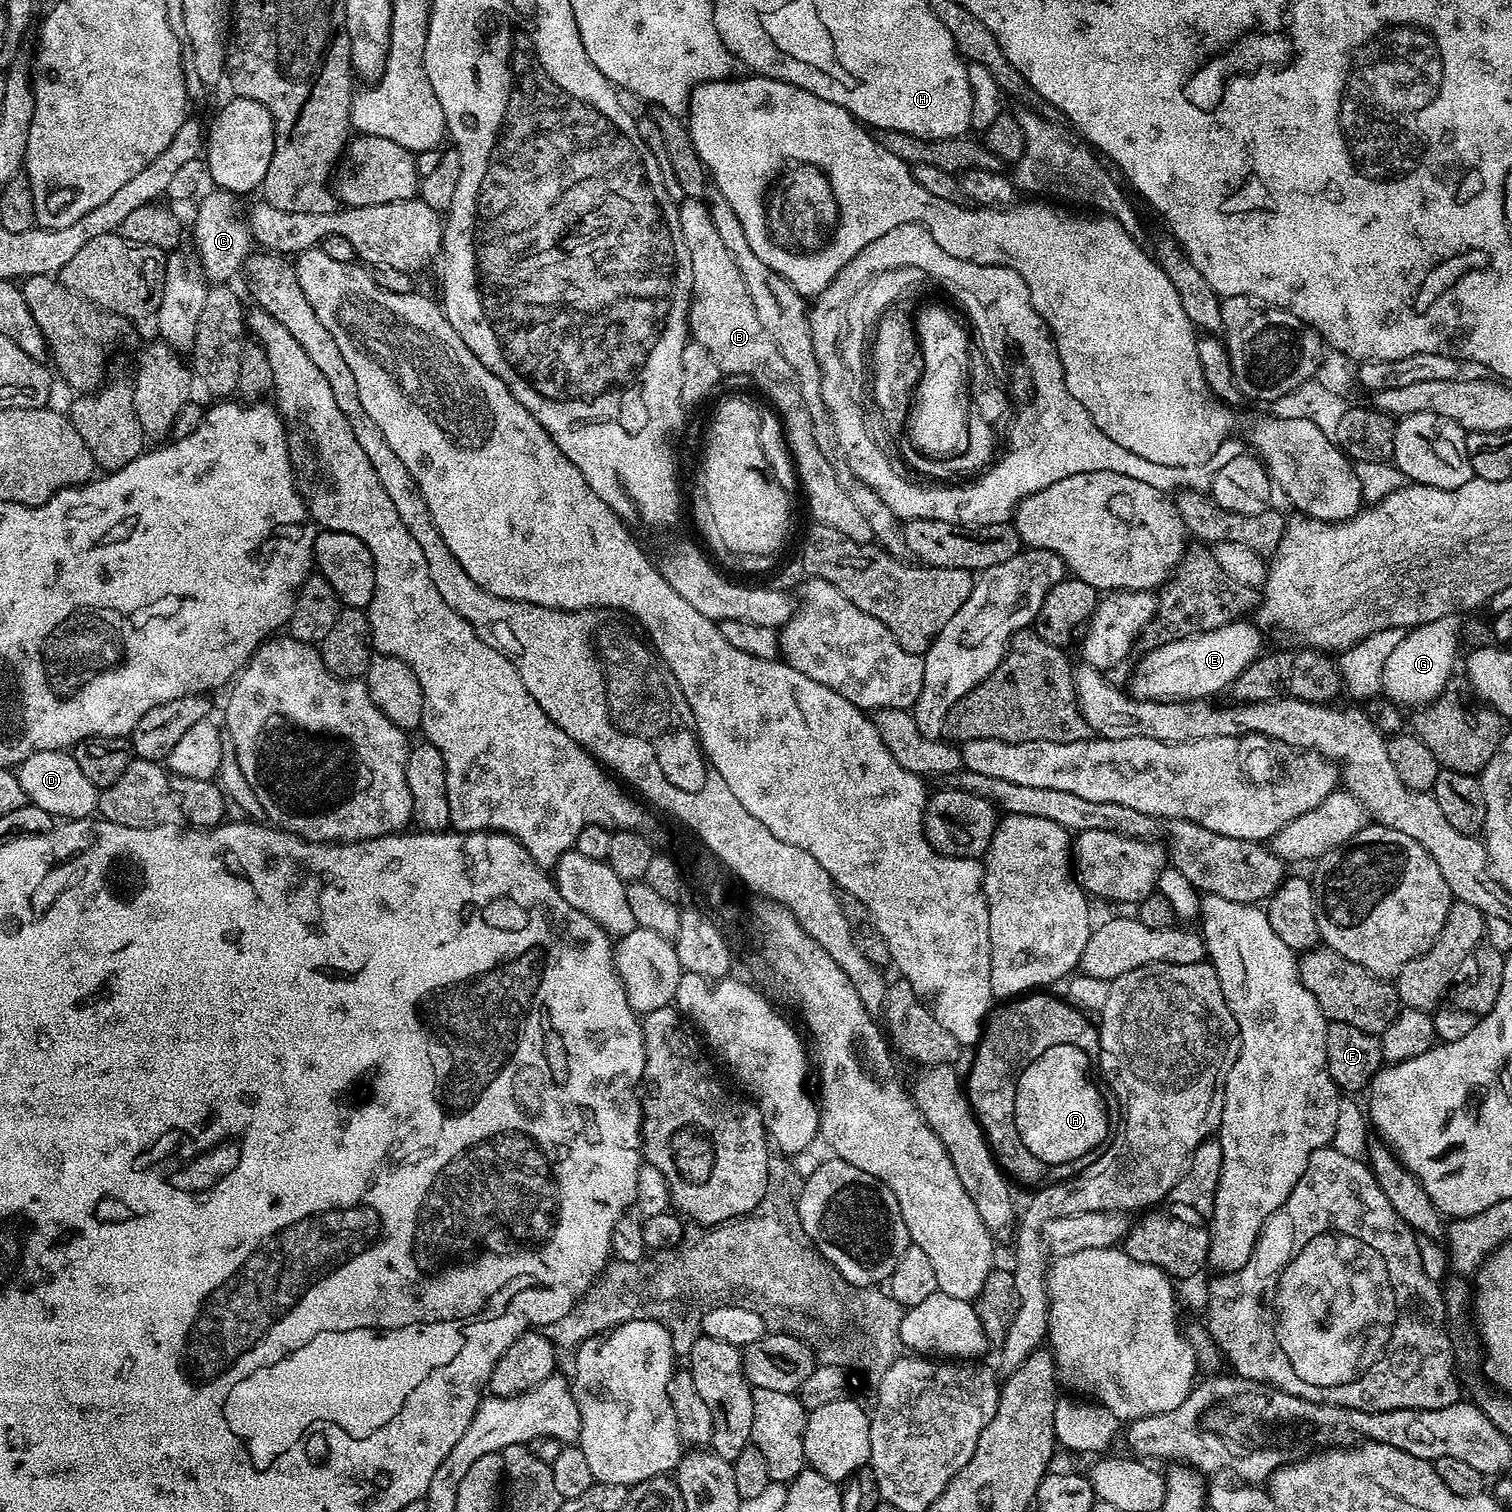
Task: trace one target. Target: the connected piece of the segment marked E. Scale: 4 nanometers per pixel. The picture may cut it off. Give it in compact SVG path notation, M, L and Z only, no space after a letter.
M1239 620L1214 631L1176 639L1174 642L1155 645L1150 652L1135 663L1129 679L1128 692L1133 699L1180 703L1184 700L1209 699L1231 687L1263 651L1264 636L1248 620Z

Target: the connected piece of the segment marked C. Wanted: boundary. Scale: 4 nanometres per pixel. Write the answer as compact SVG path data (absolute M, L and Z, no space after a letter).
M209 190L200 197L196 208L196 221L190 224L190 236L196 239L194 251L199 259L200 267L204 269L204 275L213 285L228 284L235 272L243 269L246 259L253 251L254 241L251 232L248 231L247 223L242 219L242 212L236 209L237 197L231 192Z

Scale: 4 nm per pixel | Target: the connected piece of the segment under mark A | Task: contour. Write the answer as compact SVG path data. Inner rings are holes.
M1059 1044L1050 1046L1050 1050L1038 1054L1038 1058L1034 1058L1034 1062L1030 1062L1030 1066L1026 1066L1018 1078L1016 1097L1014 1098L1014 1118L1018 1126L1018 1134L1022 1134L1022 1142L1026 1142L1026 1150L1030 1150L1030 1154L1034 1154L1034 1158L1038 1158L1042 1163L1045 1160L1067 1160L1069 1163L1075 1156L1080 1156L1080 1152L1084 1152L1084 1148L1093 1149L1092 1144L1096 1144L1096 1140L1100 1140L1100 1136L1108 1140L1104 1134L1104 1112L1100 1112L1100 1099L1098 1098L1101 1089L1088 1077L1088 1064L1090 1064L1090 1057L1082 1050L1078 1050L1078 1046Z

